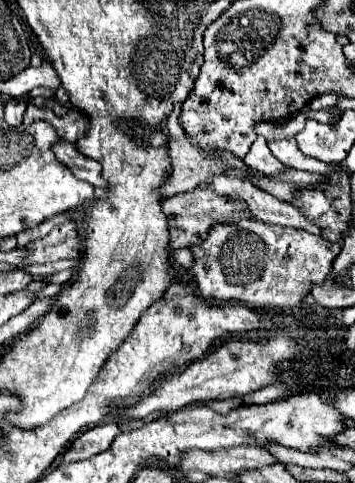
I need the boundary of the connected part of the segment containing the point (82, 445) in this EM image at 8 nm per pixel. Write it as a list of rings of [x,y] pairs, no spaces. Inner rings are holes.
[[[103,424],[103,426],[95,426],[87,432],[83,432],[63,454],[63,462],[75,462],[75,460],[87,460],[93,454],[99,454],[103,450],[107,450],[113,442],[113,438],[119,434],[121,430],[117,428],[117,424]]]

